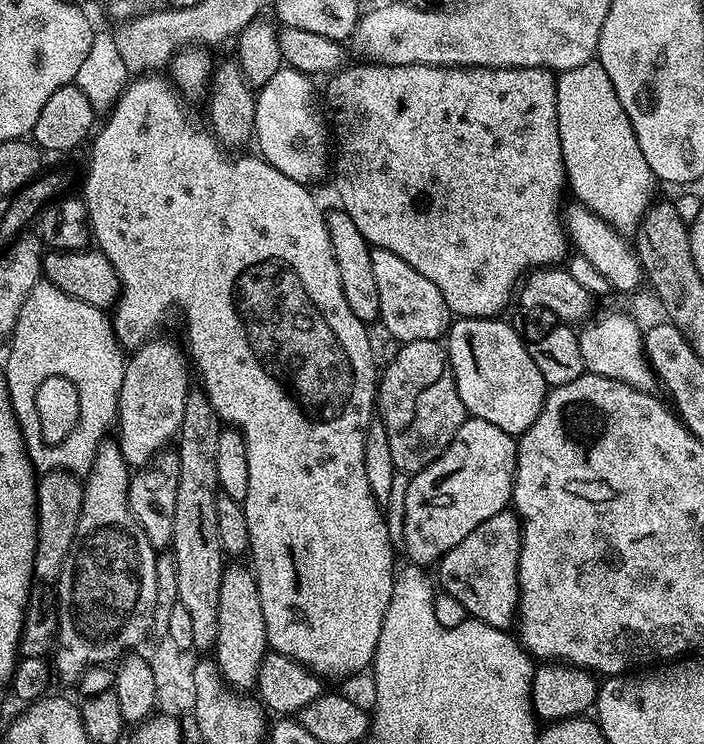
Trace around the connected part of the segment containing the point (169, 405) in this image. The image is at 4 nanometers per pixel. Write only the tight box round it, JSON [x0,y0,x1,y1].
[118,339,190,470]

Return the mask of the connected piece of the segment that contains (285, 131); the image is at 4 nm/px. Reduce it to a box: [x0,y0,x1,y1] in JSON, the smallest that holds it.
[256,66,330,186]

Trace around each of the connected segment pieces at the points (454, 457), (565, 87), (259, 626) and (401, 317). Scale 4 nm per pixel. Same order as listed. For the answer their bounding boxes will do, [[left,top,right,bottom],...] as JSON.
[[404,418,516,566],[556,62,658,234],[214,562,268,690],[370,248,454,344]]

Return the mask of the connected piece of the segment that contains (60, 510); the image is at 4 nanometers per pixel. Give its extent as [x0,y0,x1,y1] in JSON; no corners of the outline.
[35,472,84,581]

